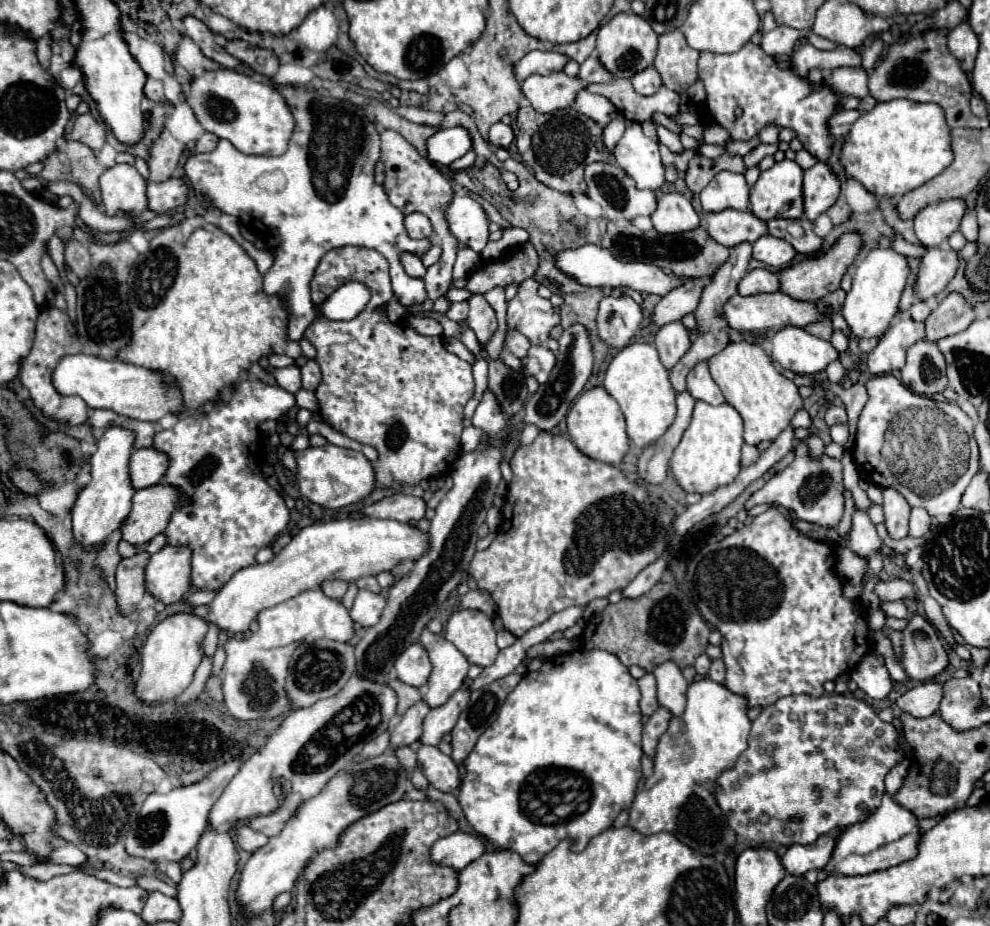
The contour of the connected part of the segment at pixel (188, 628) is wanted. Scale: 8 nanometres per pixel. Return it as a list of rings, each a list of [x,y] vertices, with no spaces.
[[[193,613],[169,615],[151,629],[141,653],[141,677],[135,687],[139,699],[145,703],[163,703],[179,697],[189,687],[195,669],[203,659],[203,639],[207,629],[207,621]]]

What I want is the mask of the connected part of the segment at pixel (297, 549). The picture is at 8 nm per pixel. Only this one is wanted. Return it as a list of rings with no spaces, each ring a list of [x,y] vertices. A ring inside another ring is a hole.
[[[341,519],[341,521],[329,521],[329,523],[313,523],[305,529],[301,529],[287,547],[283,547],[281,553],[277,553],[269,563],[265,565],[251,565],[245,567],[241,571],[237,571],[217,593],[217,597],[211,601],[209,605],[209,615],[207,619],[211,623],[217,623],[219,629],[225,629],[227,633],[235,635],[235,633],[243,633],[249,629],[251,621],[257,617],[257,613],[261,609],[273,607],[277,603],[283,603],[291,597],[295,597],[297,593],[305,591],[305,589],[313,589],[319,587],[325,579],[345,579],[345,581],[355,581],[359,577],[365,575],[379,575],[381,571],[391,571],[393,567],[397,567],[403,561],[419,561],[423,555],[427,555],[431,549],[429,543],[429,533],[421,531],[419,527],[413,527],[409,523],[399,523],[393,519],[359,519],[359,521],[351,521],[351,519]]]

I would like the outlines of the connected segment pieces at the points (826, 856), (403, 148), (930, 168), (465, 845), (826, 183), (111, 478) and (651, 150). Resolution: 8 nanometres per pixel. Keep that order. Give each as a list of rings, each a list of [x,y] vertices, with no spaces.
[[[837,827],[837,829],[821,835],[815,843],[791,845],[787,849],[787,853],[781,857],[785,869],[793,875],[803,875],[809,869],[823,869],[831,861],[837,837],[843,831],[845,831],[845,827]]]
[[[383,131],[381,133],[381,161],[385,163],[385,175],[387,177],[385,177],[383,187],[389,195],[389,201],[397,209],[401,209],[405,215],[411,215],[411,213],[427,215],[431,219],[433,231],[437,233],[437,237],[441,241],[443,255],[435,265],[431,265],[427,269],[427,275],[423,279],[425,289],[427,289],[427,297],[435,301],[437,297],[441,297],[449,291],[451,269],[453,269],[453,263],[455,263],[455,257],[457,257],[457,243],[459,241],[449,231],[449,223],[445,219],[445,211],[451,205],[453,195],[455,195],[453,183],[431,161],[421,157],[419,151],[405,137],[401,137],[397,131]]]
[[[907,99],[877,103],[871,111],[863,113],[853,123],[849,139],[841,149],[847,177],[861,181],[877,197],[905,195],[939,175],[951,161],[951,129],[943,109],[937,103],[913,103]]]
[[[457,831],[449,837],[443,837],[431,847],[431,859],[435,863],[449,865],[457,871],[467,867],[471,861],[479,859],[483,853],[487,853],[483,837],[463,833],[463,831]]]
[[[817,161],[803,177],[805,191],[805,217],[815,219],[819,213],[827,211],[839,197],[839,177],[827,163]]]
[[[119,425],[107,427],[101,439],[97,441],[97,451],[91,457],[91,481],[79,493],[73,505],[73,535],[85,547],[103,543],[115,529],[121,527],[121,521],[129,515],[131,499],[135,495],[129,473],[129,459],[135,449],[133,443],[135,431]]]
[[[629,123],[613,155],[639,189],[657,187],[659,191],[663,187],[665,167],[661,163],[659,145],[641,131],[641,123]]]

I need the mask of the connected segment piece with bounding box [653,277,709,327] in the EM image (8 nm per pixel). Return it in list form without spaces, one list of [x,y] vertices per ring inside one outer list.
[[[709,277],[691,279],[689,283],[673,289],[665,297],[661,297],[661,301],[657,303],[657,307],[653,311],[653,323],[657,327],[663,327],[671,321],[683,319],[683,315],[687,315],[687,313],[693,313],[697,309],[701,291],[705,289],[707,283],[709,283]]]

